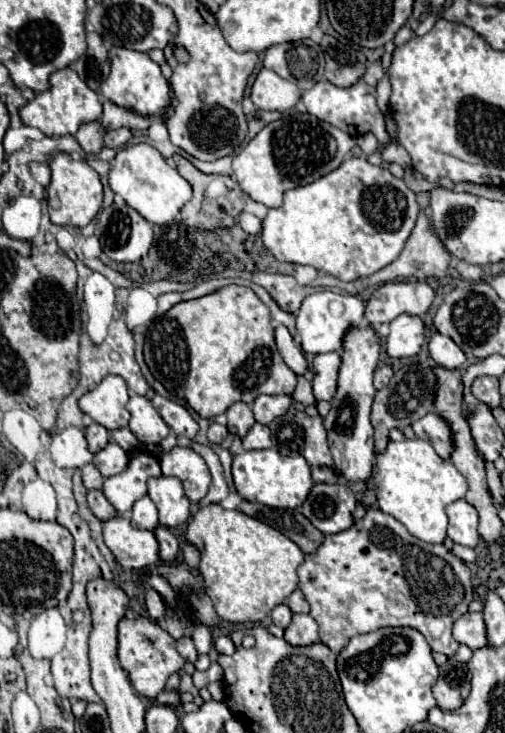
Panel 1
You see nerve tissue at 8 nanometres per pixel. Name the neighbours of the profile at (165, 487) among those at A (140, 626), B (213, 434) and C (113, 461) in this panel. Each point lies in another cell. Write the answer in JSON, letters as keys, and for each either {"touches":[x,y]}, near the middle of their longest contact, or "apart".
{"A":"apart","B":"apart","C":"apart"}

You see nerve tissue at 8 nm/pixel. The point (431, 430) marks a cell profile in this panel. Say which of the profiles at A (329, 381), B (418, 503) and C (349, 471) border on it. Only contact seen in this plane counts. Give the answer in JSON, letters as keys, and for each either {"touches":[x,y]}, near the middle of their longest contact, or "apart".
{"A":"apart","B":{"touches":[433,448]},"C":"apart"}

